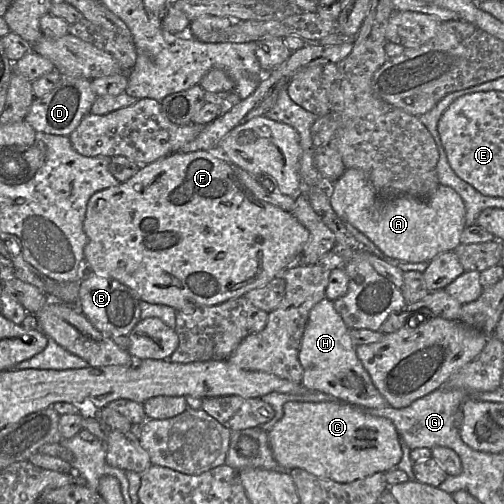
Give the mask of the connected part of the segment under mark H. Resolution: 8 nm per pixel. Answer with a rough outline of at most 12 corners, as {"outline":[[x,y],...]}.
{"outline":[[334,301],[316,303],[301,340],[302,385],[362,408],[389,404]]}

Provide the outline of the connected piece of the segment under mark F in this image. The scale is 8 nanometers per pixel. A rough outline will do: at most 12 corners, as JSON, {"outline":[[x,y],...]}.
{"outline":[[214,151],[95,192],[85,271],[177,311],[294,264],[310,232]]}

